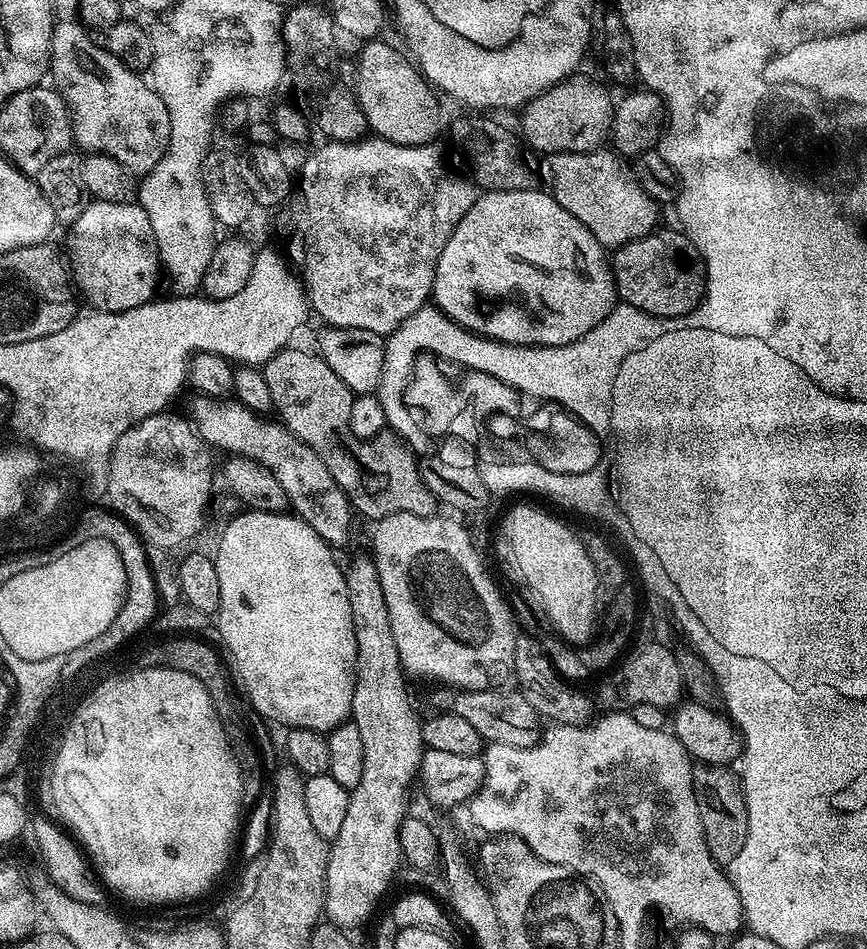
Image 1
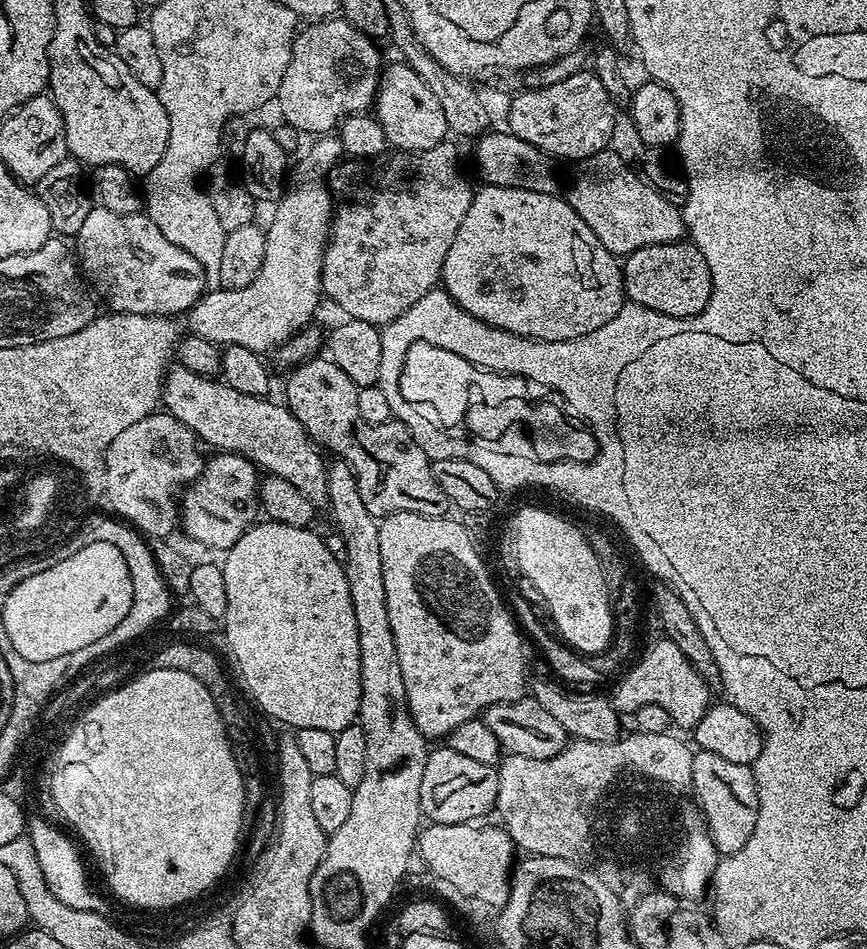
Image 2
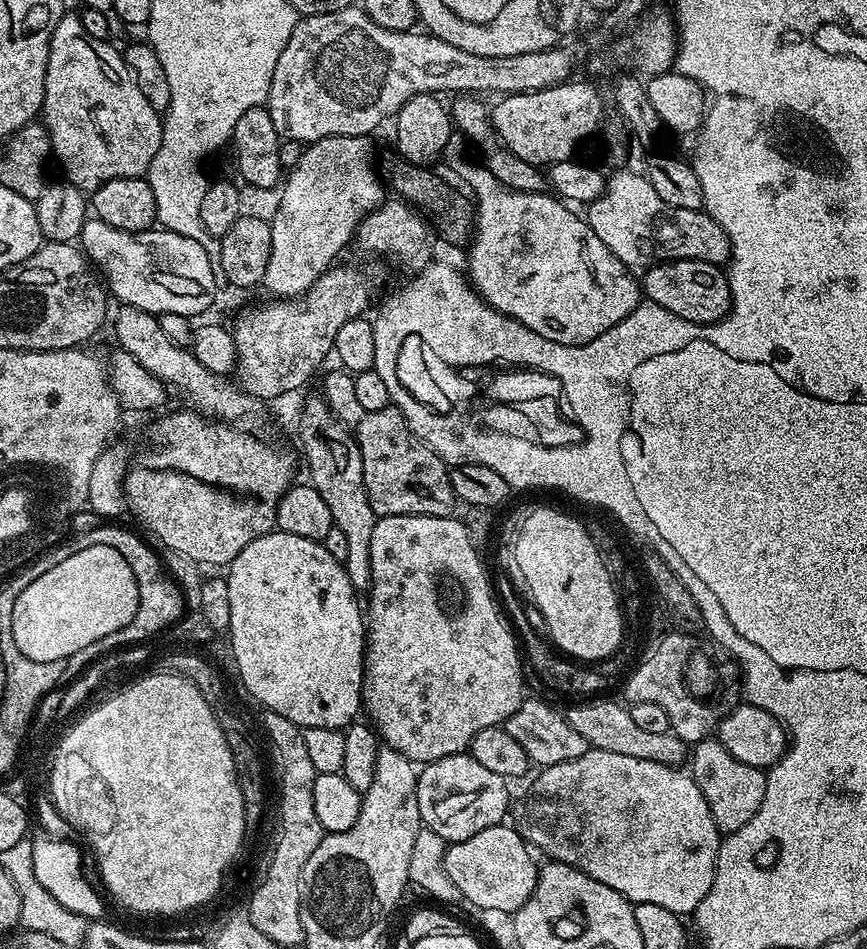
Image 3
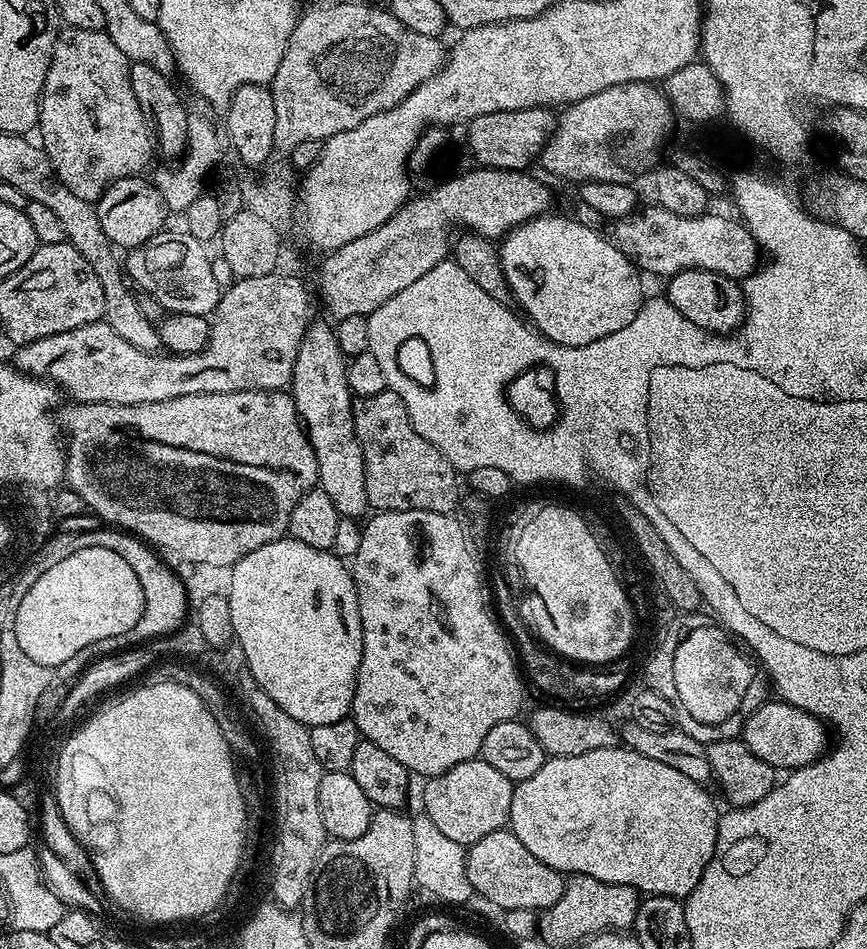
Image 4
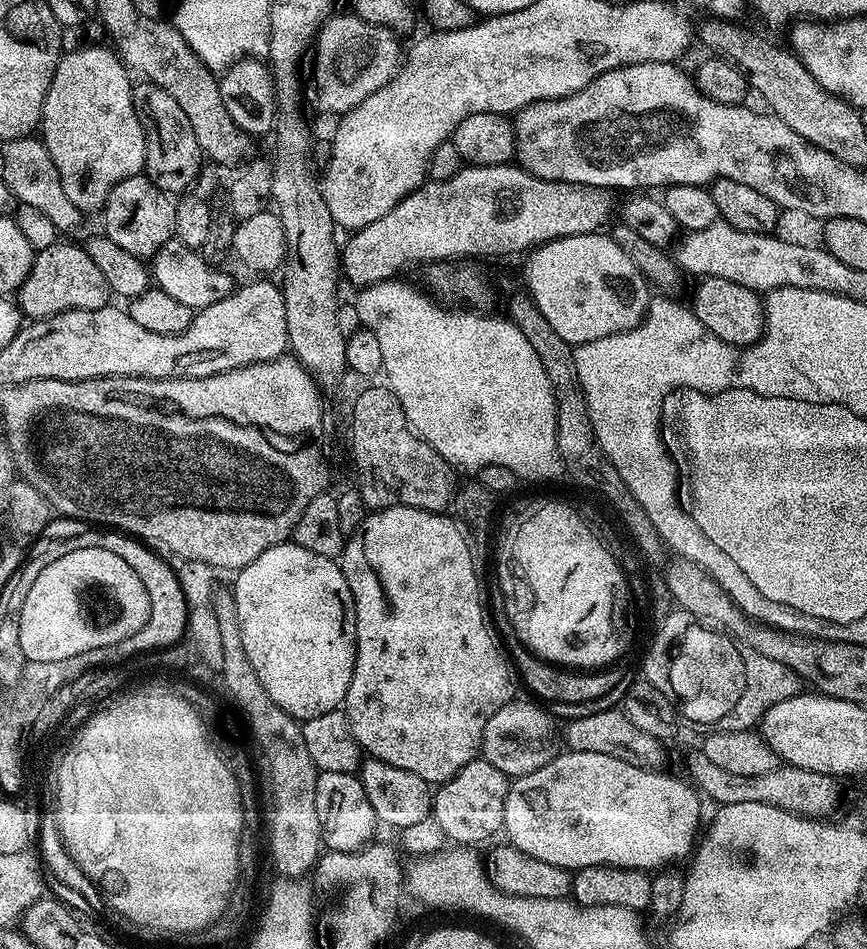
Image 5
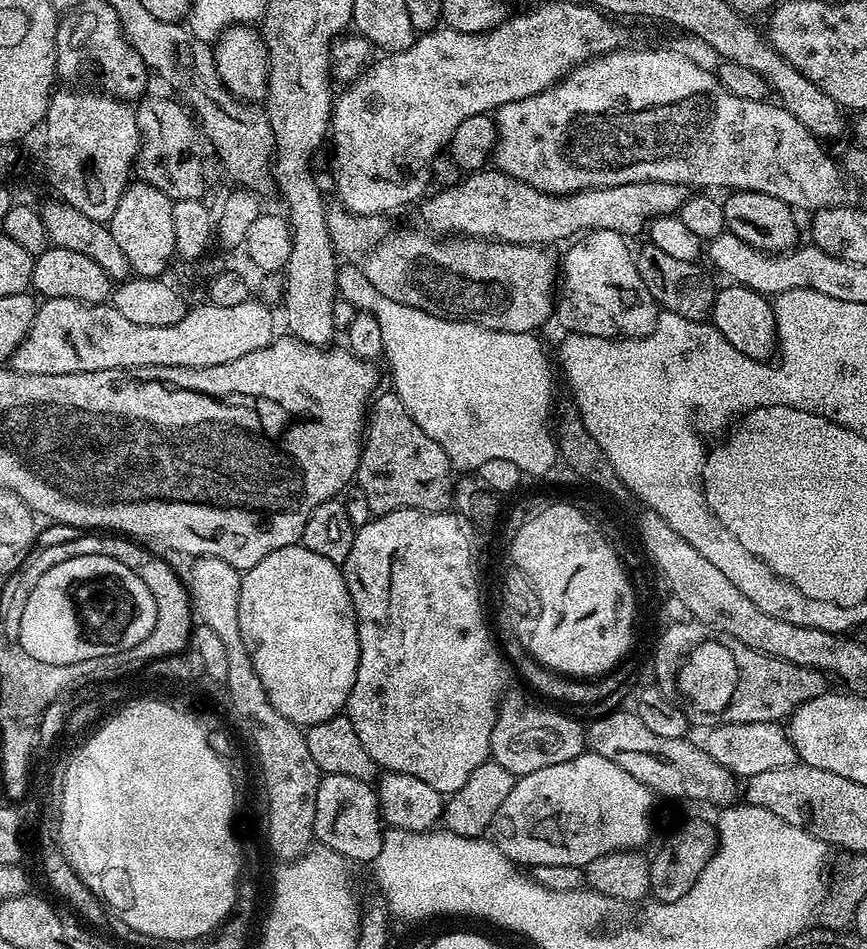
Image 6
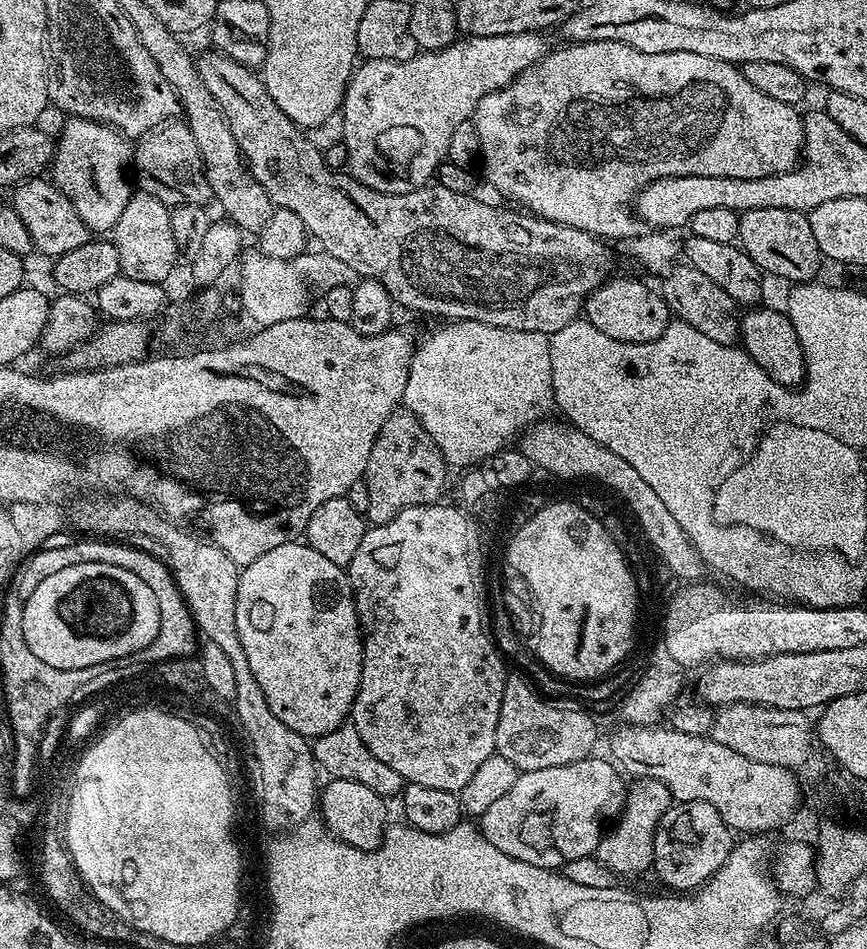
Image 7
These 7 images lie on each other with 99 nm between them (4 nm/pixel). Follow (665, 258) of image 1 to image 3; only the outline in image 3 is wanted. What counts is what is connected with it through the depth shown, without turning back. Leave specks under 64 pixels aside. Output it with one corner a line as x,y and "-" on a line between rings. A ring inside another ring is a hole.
666,260
651,265
643,276
643,295
663,309
670,310
672,314
686,318
686,322
715,324
732,311
728,277
719,264
705,260

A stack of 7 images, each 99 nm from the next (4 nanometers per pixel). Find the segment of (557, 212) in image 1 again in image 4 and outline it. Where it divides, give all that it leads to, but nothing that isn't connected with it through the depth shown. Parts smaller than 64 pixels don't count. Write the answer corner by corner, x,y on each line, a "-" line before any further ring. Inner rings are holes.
568,214
552,215
535,216
530,222
518,226
503,237
498,248
501,268
505,272
513,301
517,305
520,303
521,313
528,312
527,319
534,325
535,331
547,340
553,340
555,344
567,348
586,346
634,322
646,299
644,288
640,285
642,276
628,256
609,237
607,240
603,231
590,230

